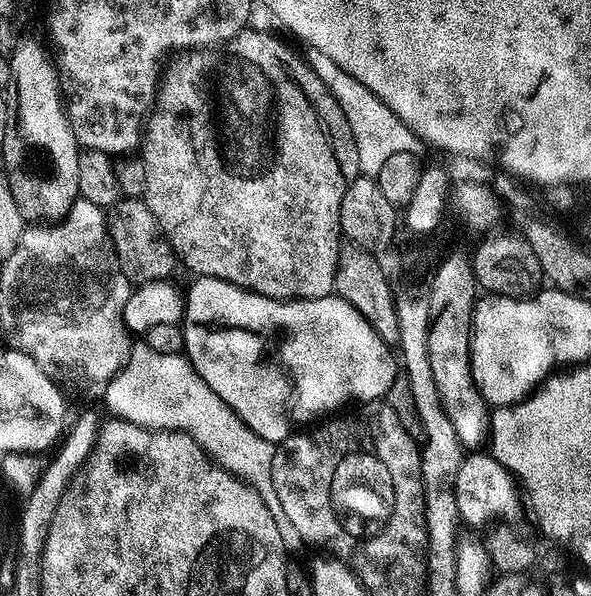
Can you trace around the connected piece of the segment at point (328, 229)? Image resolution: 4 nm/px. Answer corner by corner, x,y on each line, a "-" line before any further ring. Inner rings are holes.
246,27
224,42
223,47
208,50
209,61
192,61
185,57
182,61
170,60
163,69
163,91
155,98
155,108
148,114
147,124
143,129
143,144
139,149
139,159
146,167
146,189
143,196
145,206
155,215
160,236
169,242
180,264
186,265
197,277
214,277
227,283
248,289
264,297
274,297
277,301
306,301
316,297
328,297
333,293
335,271
339,251
343,244
339,207
343,203
347,184
343,171
339,171
339,162
331,152
331,143
319,123
319,115
307,103
307,95
283,71
283,63
269,49
269,45
259,42
265,33

